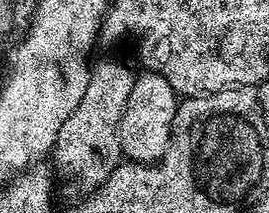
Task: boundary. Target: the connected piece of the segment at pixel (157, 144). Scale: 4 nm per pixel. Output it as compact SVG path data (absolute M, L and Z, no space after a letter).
M143 72L138 75L129 92L125 112L121 112L119 125L119 148L122 157L129 162L158 163L171 143L175 113L180 99L165 76Z

